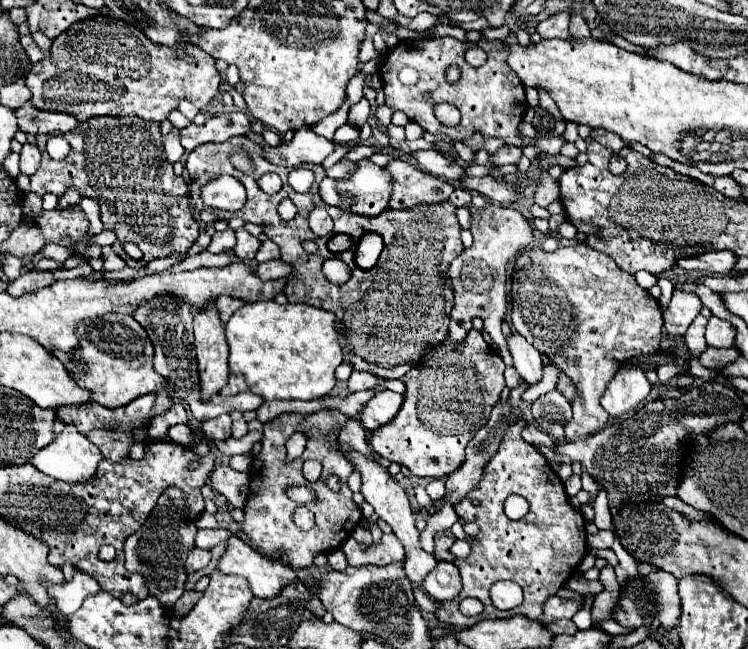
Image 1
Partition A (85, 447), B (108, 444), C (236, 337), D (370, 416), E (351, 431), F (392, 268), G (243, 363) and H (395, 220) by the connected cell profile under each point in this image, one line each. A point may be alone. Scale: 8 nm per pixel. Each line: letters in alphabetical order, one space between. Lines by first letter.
A
B
C G
D
E
F H

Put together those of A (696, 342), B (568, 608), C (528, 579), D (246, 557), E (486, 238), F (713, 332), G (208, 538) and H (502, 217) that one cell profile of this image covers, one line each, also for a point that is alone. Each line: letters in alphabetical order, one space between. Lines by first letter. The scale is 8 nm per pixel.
A
B
C
D
E H
F
G

